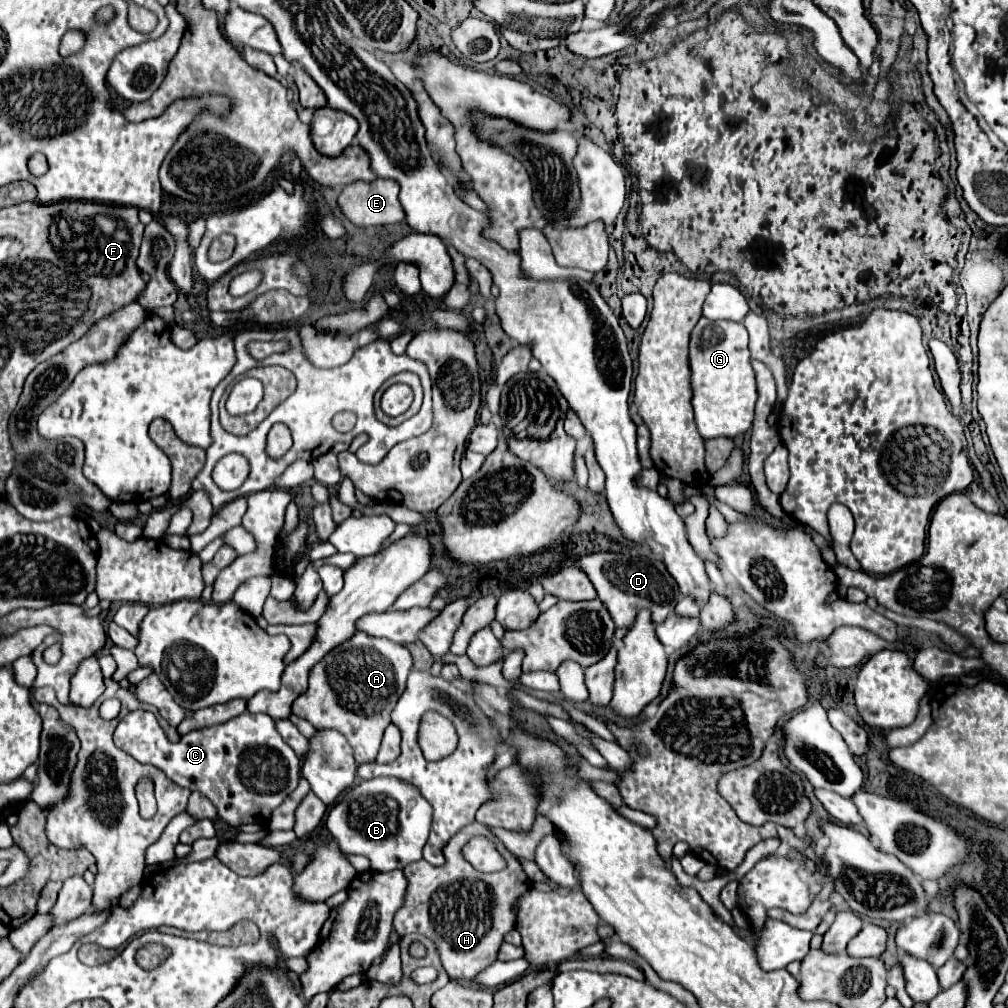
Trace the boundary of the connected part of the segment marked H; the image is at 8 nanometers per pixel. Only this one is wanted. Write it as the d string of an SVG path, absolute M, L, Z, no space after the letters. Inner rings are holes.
M473 822L461 828L445 846L445 864L429 866L429 862L419 860L405 866L405 878L409 880L405 892L405 906L397 910L393 918L393 928L399 934L425 934L429 936L441 954L443 968L453 980L473 980L479 972L497 960L497 952L503 942L503 934L515 926L513 902L531 886L523 868L515 856L487 830L487 826ZM485 836L503 854L507 868L501 872L479 872L463 856L463 846L475 838Z

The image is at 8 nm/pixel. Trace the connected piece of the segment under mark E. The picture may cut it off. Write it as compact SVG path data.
M377 178L375 182L353 182L339 194L339 208L357 226L393 226L405 220L403 206L399 202L399 186L391 178Z

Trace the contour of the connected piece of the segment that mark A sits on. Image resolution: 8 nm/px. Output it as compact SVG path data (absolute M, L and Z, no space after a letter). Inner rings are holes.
M355 632L311 668L309 688L293 702L293 714L305 718L317 730L339 730L353 746L357 764L373 762L383 732L391 724L391 710L405 690L411 664L413 660L405 646Z

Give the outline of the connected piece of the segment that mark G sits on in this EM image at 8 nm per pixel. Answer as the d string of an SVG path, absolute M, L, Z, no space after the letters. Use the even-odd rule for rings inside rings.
M701 318L691 334L689 366L693 382L693 410L699 434L711 438L735 438L753 426L757 380L749 360L749 334L743 322Z

